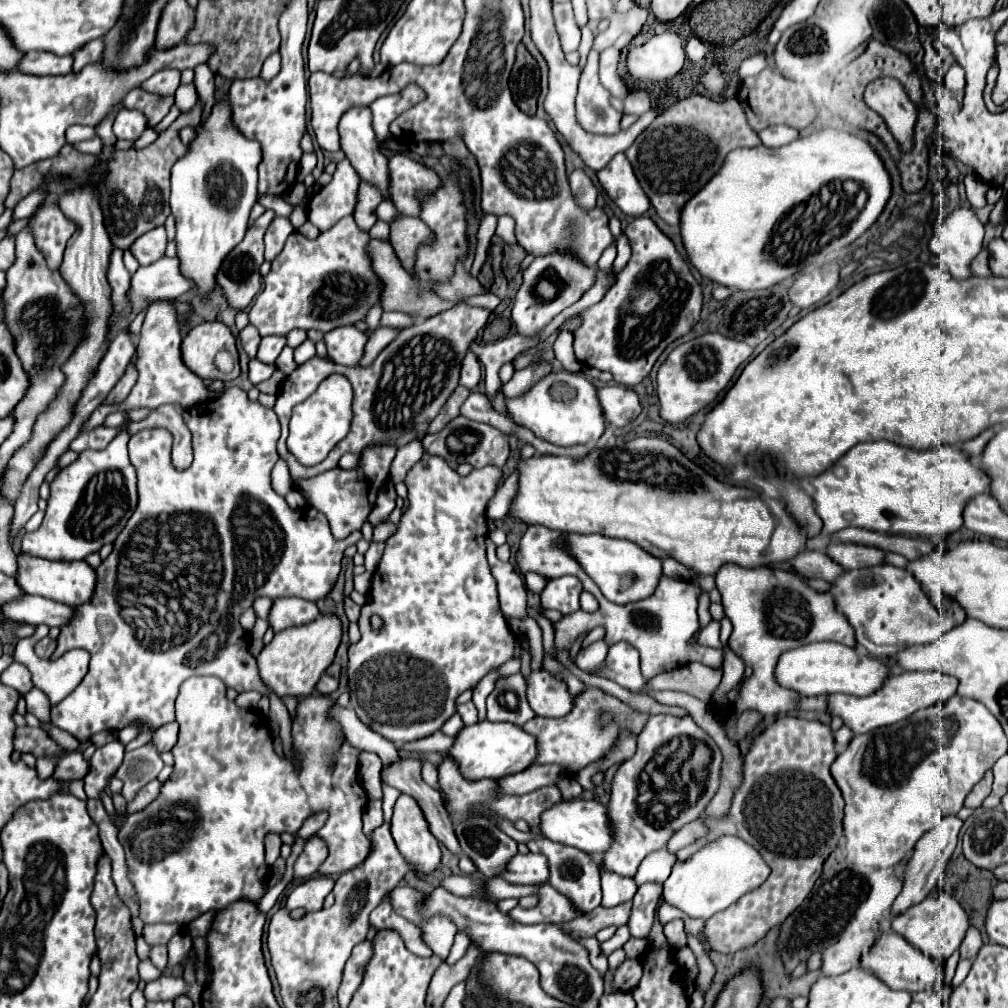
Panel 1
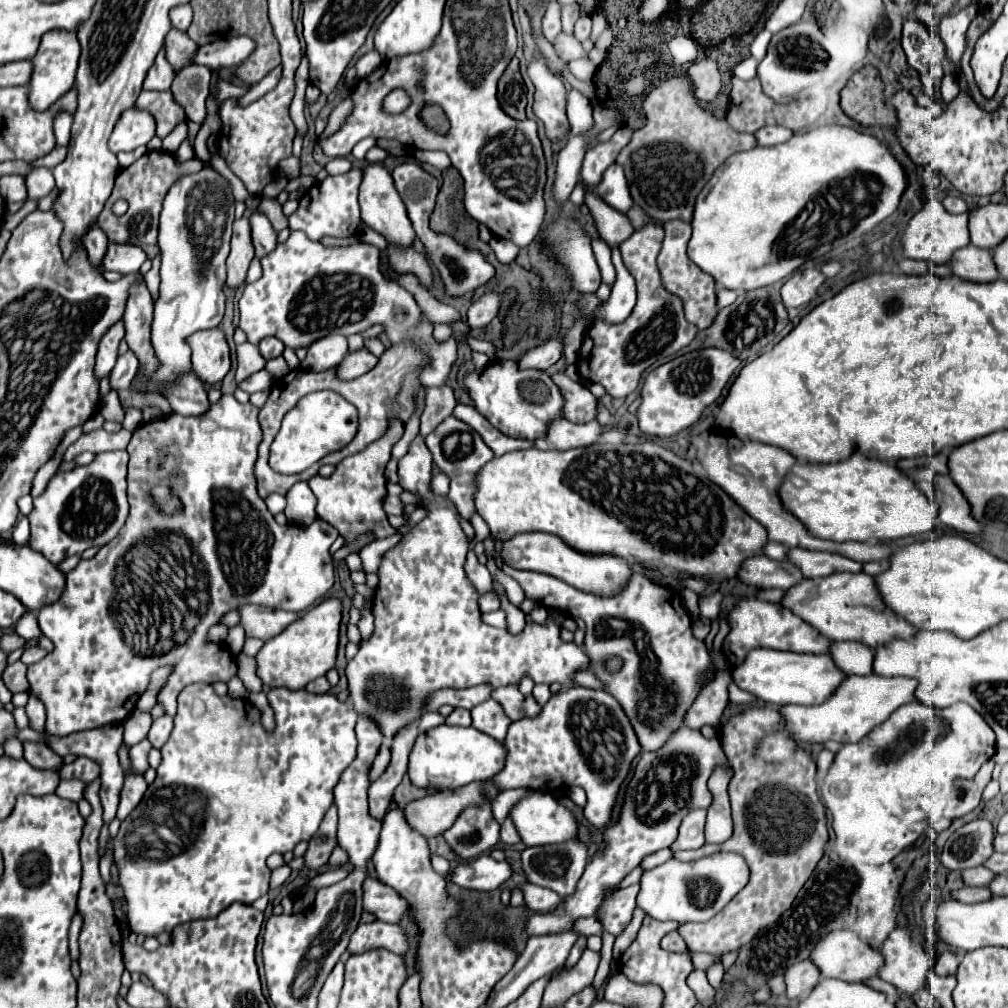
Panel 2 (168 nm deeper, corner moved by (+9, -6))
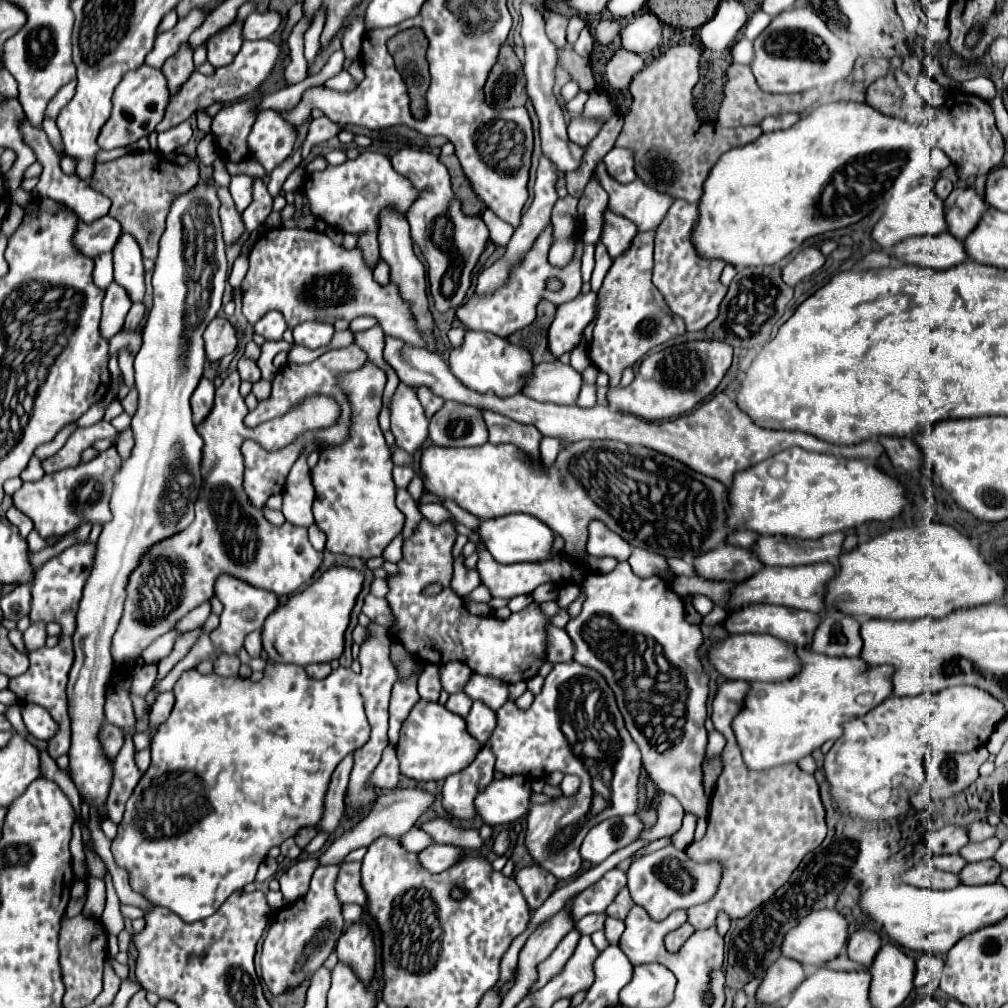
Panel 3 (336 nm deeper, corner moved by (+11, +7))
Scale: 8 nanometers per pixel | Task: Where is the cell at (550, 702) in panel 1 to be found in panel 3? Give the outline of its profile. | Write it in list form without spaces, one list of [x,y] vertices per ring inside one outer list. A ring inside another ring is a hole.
[[[477,673],[469,677],[463,691],[467,697],[471,697],[471,701],[481,701],[493,711],[497,711],[509,697],[509,689],[503,681],[497,681],[495,677],[477,675]]]

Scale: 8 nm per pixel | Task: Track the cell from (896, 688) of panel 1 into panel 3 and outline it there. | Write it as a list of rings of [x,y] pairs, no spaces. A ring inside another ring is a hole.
[[[799,647],[795,653],[801,659],[801,671],[789,681],[751,681],[743,707],[731,723],[743,761],[753,771],[797,763],[825,741],[837,741],[843,735],[843,723],[865,715],[891,693],[889,665],[867,667],[859,657],[829,657],[809,647]]]

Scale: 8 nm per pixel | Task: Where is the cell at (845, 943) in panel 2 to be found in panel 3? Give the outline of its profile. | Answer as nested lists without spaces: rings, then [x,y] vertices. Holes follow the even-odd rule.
[[[819,909],[811,911],[805,917],[797,921],[795,927],[791,927],[781,943],[781,955],[795,959],[803,965],[821,965],[837,957],[847,945],[847,921],[843,915],[839,915],[835,909]]]

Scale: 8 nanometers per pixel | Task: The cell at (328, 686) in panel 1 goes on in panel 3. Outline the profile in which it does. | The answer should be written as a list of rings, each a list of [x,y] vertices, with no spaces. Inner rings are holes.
[[[319,663],[319,665],[307,665],[305,671],[309,673],[309,677],[313,679],[325,679],[331,673],[331,665],[329,663]]]

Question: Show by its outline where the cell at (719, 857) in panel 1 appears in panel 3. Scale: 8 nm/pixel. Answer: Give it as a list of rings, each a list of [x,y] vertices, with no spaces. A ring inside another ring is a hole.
[[[673,845],[635,859],[627,871],[627,887],[631,899],[635,901],[635,905],[643,907],[653,921],[663,921],[677,909],[689,909],[693,905],[709,901],[709,897],[713,897],[713,891],[717,891],[719,879],[719,865],[697,865],[695,861],[689,861],[685,851],[679,851]]]

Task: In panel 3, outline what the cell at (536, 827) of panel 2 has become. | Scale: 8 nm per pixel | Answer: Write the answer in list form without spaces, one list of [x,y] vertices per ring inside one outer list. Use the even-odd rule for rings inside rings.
[[[509,775],[491,781],[477,797],[475,797],[475,811],[483,819],[483,823],[507,825],[511,821],[527,817],[531,803],[531,783],[523,775]]]

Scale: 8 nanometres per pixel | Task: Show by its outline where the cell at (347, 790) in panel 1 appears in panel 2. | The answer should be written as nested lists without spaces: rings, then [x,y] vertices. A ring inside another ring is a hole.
[[[337,844],[335,850],[333,850],[333,854],[331,854],[331,858],[329,858],[329,866],[333,866],[333,868],[341,868],[341,866],[345,866],[347,862],[349,862],[349,854]]]

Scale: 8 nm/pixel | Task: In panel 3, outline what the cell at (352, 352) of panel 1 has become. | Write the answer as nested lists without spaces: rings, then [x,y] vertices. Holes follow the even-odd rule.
[[[305,321],[297,327],[293,327],[293,339],[297,345],[317,349],[321,345],[329,343],[329,337],[333,337],[333,325],[321,323],[321,321]]]

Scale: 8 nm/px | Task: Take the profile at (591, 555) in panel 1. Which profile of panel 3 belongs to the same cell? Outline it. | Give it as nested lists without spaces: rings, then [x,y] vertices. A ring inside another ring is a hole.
[[[511,513],[511,515],[479,521],[475,533],[479,535],[479,541],[487,547],[487,551],[493,555],[493,559],[499,563],[543,561],[549,557],[553,545],[553,531],[537,517],[525,513]]]

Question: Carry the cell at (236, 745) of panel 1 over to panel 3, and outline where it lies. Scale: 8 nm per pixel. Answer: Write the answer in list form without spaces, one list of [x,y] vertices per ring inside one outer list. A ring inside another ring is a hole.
[[[281,663],[267,665],[261,681],[243,679],[239,675],[235,677],[221,677],[217,673],[201,675],[197,669],[189,669],[181,675],[173,693],[177,699],[175,707],[169,719],[161,723],[157,737],[153,737],[151,741],[151,765],[143,773],[141,781],[137,783],[133,795],[127,801],[117,837],[111,843],[111,853],[115,857],[115,863],[129,873],[131,889],[139,891],[151,903],[169,907],[185,923],[195,923],[195,921],[211,917],[233,891],[239,891],[247,883],[253,883],[257,867],[267,857],[267,851],[271,847],[281,845],[289,837],[295,837],[301,827],[317,827],[317,823],[323,817],[323,807],[325,807],[323,801],[325,801],[329,781],[331,781],[331,773],[339,765],[339,761],[345,757],[345,753],[351,753],[353,749],[359,749],[361,745],[369,741],[369,723],[363,711],[363,699],[359,693],[357,675],[345,667],[335,669],[329,677],[321,681],[309,677],[305,669],[299,665],[281,665]]]

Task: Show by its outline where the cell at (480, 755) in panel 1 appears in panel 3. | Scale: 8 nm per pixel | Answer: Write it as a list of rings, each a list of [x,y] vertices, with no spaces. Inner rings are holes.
[[[419,699],[411,709],[409,717],[403,721],[397,743],[397,759],[401,763],[401,773],[415,781],[441,781],[457,769],[465,769],[469,761],[477,755],[477,741],[465,733],[465,719],[447,711],[435,701]]]

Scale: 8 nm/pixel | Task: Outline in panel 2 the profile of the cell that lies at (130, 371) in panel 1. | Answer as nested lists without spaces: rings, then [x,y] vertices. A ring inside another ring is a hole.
[[[127,350],[125,354],[121,354],[117,358],[115,368],[111,370],[111,378],[109,378],[111,390],[127,390],[129,384],[131,384],[131,380],[137,374],[137,366],[139,366],[139,360],[135,358],[135,354],[131,350]]]

